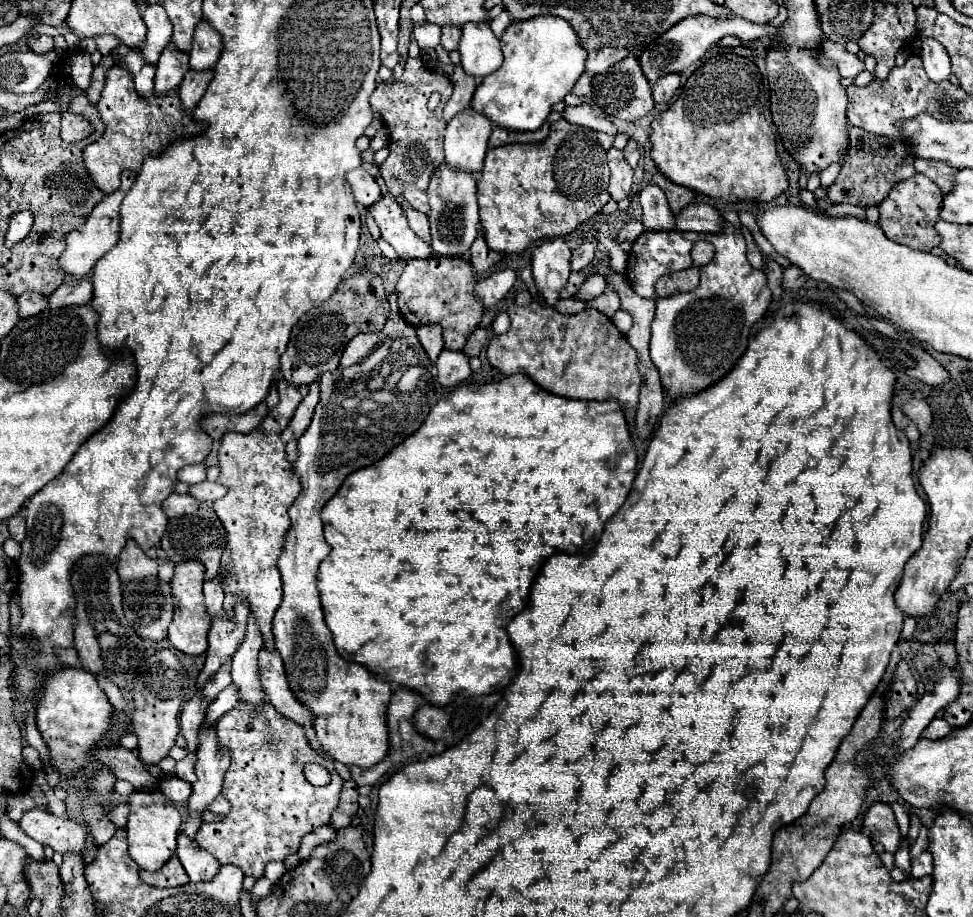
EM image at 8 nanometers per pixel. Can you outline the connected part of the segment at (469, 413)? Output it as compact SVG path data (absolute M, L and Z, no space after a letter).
M522 374L504 376L498 382L456 386L442 400L438 400L438 404L428 412L424 424L400 446L396 446L396 450L386 454L376 464L352 472L322 510L324 538L332 546L332 552L318 568L318 590L322 610L326 614L326 626L334 634L338 654L346 660L364 664L390 682L420 692L428 702L438 706L448 704L452 694L490 694L492 688L508 686L518 674L518 654L508 638L506 626L528 604L530 588L540 572L540 566L552 554L584 554L596 546L604 522L624 504L634 484L636 468L638 454L626 426L624 408L616 398L608 398L604 402L568 400L542 390Z

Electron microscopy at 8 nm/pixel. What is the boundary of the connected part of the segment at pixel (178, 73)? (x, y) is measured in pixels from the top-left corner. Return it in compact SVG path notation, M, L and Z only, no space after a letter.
M166 46L160 60L156 62L156 88L154 88L154 94L156 96L164 96L168 94L170 90L178 88L184 74L188 72L188 54L184 52L176 52L174 46Z

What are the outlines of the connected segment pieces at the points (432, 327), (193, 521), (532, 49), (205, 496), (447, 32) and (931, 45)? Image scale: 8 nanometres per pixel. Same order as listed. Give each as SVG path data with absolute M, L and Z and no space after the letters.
M426 324L426 326L420 326L416 332L418 332L418 340L424 346L428 358L434 362L438 358L440 350L444 348L442 326L440 324Z
M202 506L200 510L196 510L196 514L172 518L162 536L160 546L164 548L164 552L168 554L168 558L174 564L188 562L188 560L200 560L206 568L206 580L212 580L218 576L220 556L226 550L226 530L224 530L222 522L218 520L218 516L214 514L214 510L210 506Z
M550 14L512 22L500 42L504 64L476 88L472 108L508 130L538 130L550 114L552 104L560 102L582 76L588 52L580 46L572 24Z
M200 482L200 484L194 484L190 488L190 494L194 498L200 498L200 502L214 502L218 498L224 498L228 492L226 486L222 486L220 482Z
M444 26L442 28L442 46L450 52L450 50L456 50L458 48L458 44L460 44L460 36L462 36L462 32L460 32L460 28L458 26Z
M924 38L922 40L922 50L920 58L924 62L924 70L932 82L942 82L948 80L952 68L950 68L950 58L944 46L940 46L938 40L934 38Z

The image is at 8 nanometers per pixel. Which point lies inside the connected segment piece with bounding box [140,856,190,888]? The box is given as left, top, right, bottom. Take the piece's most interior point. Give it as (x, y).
(171, 874)

